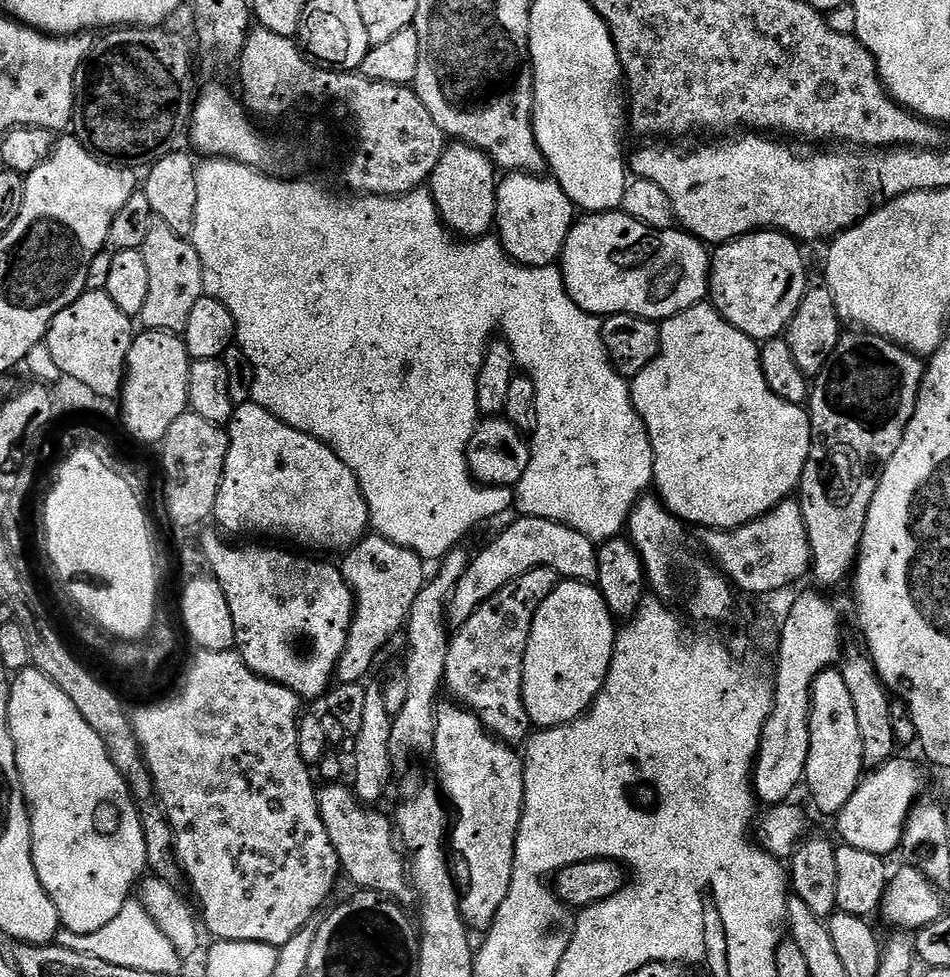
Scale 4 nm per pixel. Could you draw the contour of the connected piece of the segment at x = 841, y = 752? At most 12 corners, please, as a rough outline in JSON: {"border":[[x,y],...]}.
{"border":[[846,678],[812,687],[808,792],[835,818],[866,772]]}

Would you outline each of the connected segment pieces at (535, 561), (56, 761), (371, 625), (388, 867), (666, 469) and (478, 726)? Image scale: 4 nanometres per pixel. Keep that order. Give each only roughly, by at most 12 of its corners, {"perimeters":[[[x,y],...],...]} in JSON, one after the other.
{"perimeters":[[[521,515],[454,586],[460,628],[535,568],[595,585],[597,545],[570,526]],[[29,666],[8,725],[32,861],[67,931],[102,930],[148,859],[78,706]],[[365,535],[343,553],[354,611],[335,679],[405,631],[426,562]],[[344,782],[317,791],[345,877],[397,902],[410,868],[375,807]],[[711,303],[631,377],[655,495],[685,525],[799,489],[812,421]],[[459,703],[431,755],[460,913],[487,933],[510,894],[524,762]]]}

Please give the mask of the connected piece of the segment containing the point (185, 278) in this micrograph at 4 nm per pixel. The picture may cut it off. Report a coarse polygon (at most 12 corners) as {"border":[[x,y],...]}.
{"border":[[153,219],[139,323],[183,333],[205,295],[191,239]]}

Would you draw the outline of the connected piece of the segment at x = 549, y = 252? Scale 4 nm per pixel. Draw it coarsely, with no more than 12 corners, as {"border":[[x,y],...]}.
{"border":[[551,175],[496,185],[500,245],[531,268],[559,261],[578,209]]}

